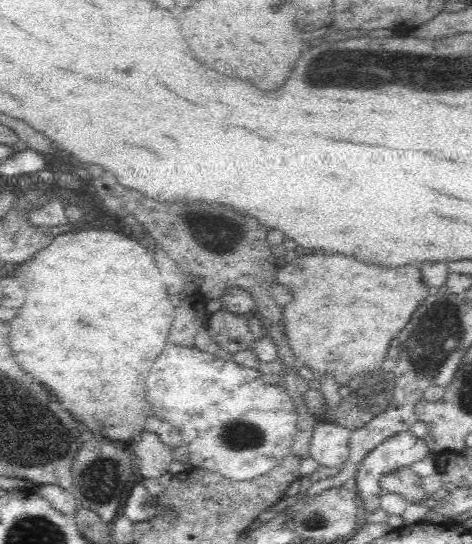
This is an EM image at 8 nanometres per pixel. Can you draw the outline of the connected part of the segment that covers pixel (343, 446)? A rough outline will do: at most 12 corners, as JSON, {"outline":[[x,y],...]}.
{"outline":[[322,420],[309,457],[324,467],[348,461],[352,431]]}

